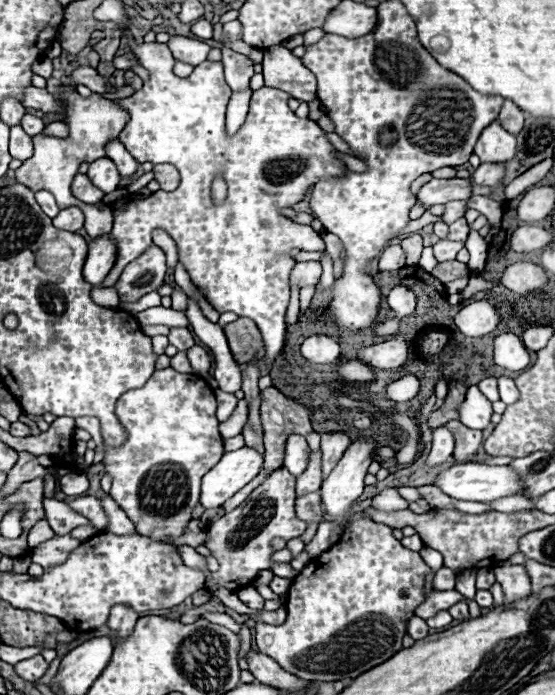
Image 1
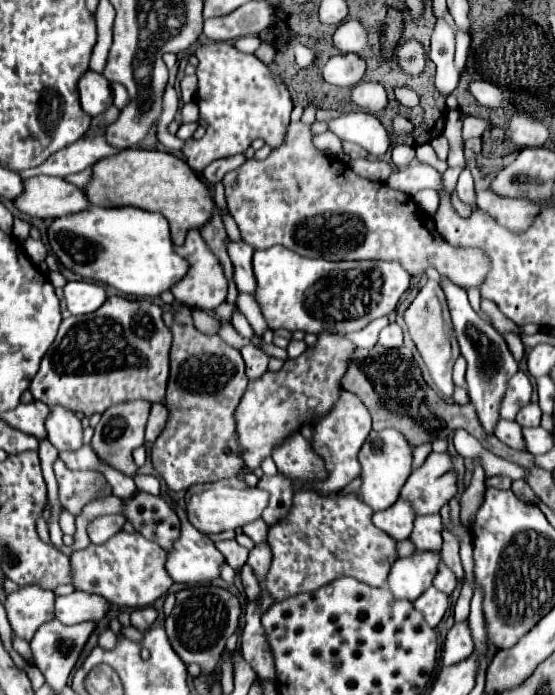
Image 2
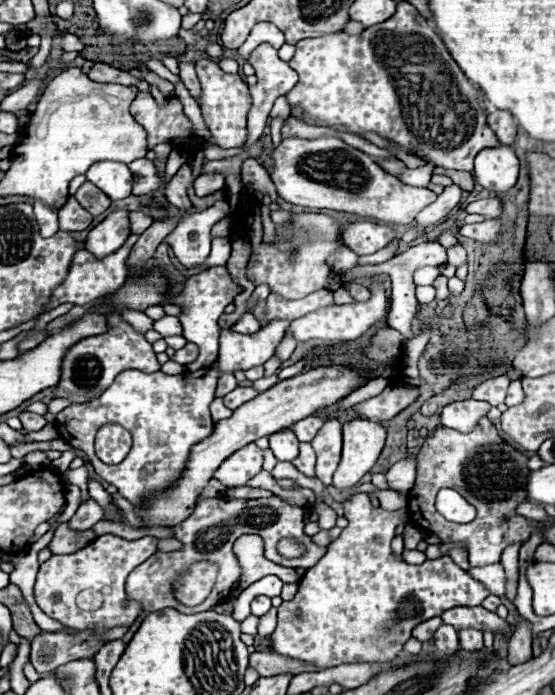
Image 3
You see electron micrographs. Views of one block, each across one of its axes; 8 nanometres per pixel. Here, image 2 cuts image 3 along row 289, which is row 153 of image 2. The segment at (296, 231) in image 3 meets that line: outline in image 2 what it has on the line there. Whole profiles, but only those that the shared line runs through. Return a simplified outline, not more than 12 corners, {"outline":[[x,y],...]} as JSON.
{"outline":[[290,122],[224,176],[244,242],[306,258],[436,266],[480,288],[408,194],[362,180]]}

